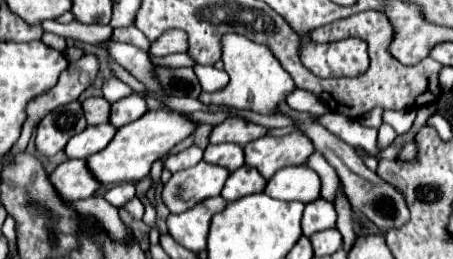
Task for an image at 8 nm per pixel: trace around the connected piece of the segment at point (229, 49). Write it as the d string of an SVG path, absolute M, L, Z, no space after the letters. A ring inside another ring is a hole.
M228 33L222 39L222 63L224 71L230 75L228 87L216 93L202 93L200 101L202 103L214 103L214 105L230 105L236 109L252 109L262 115L272 115L276 113L278 103L286 99L286 95L296 89L292 77L282 69L282 65L274 59L272 51L244 35Z

